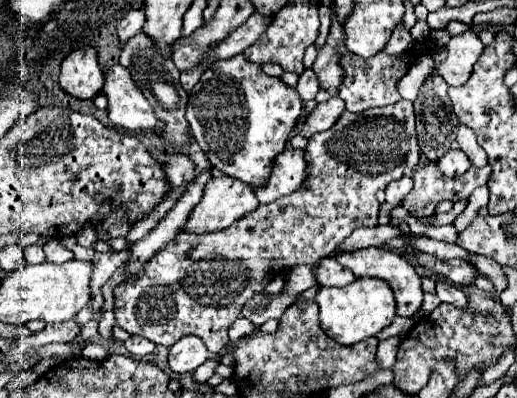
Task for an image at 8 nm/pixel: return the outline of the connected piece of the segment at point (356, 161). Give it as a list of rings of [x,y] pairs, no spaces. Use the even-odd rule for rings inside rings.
[[[400,99],[394,105],[366,109],[362,113],[344,111],[334,127],[310,137],[308,147],[304,149],[306,179],[292,195],[258,205],[256,211],[244,215],[226,231],[210,235],[190,235],[182,231],[166,251],[160,251],[150,259],[150,267],[142,271],[142,279],[138,279],[138,283],[118,287],[118,291],[114,291],[114,315],[118,325],[130,335],[140,335],[166,347],[172,347],[184,335],[198,335],[210,353],[220,353],[228,343],[228,327],[242,315],[246,301],[262,293],[276,275],[286,267],[316,263],[320,257],[328,257],[354,229],[378,225],[380,203],[376,199],[376,191],[386,189],[388,183],[418,167],[420,147],[414,121],[414,105],[406,99]]]

